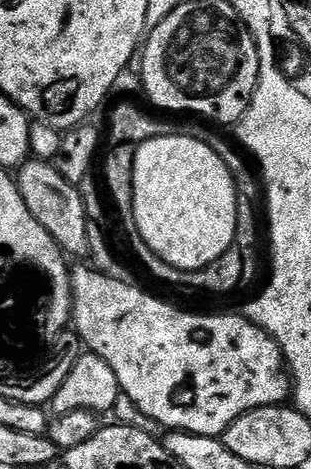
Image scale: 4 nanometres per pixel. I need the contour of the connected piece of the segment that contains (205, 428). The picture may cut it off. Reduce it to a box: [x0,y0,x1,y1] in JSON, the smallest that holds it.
[70,267,291,437]

